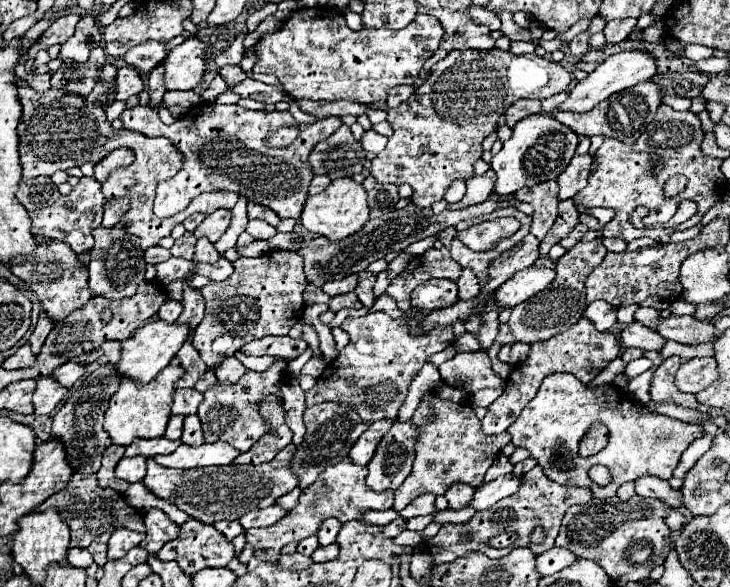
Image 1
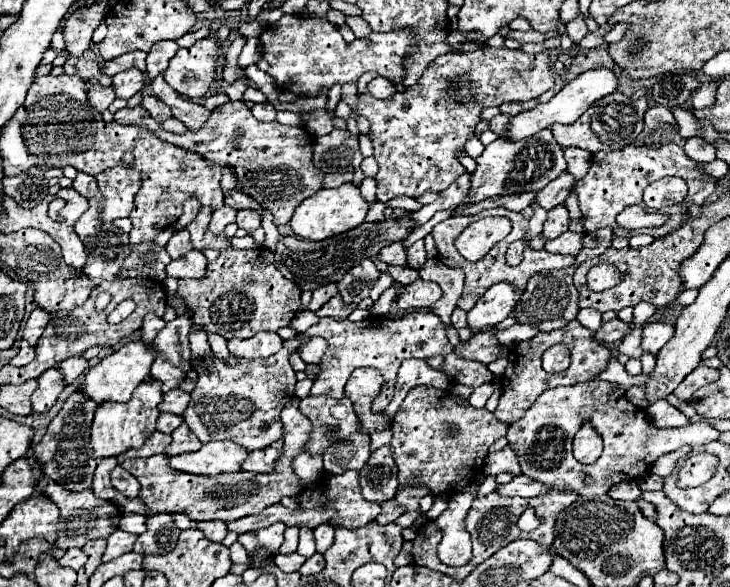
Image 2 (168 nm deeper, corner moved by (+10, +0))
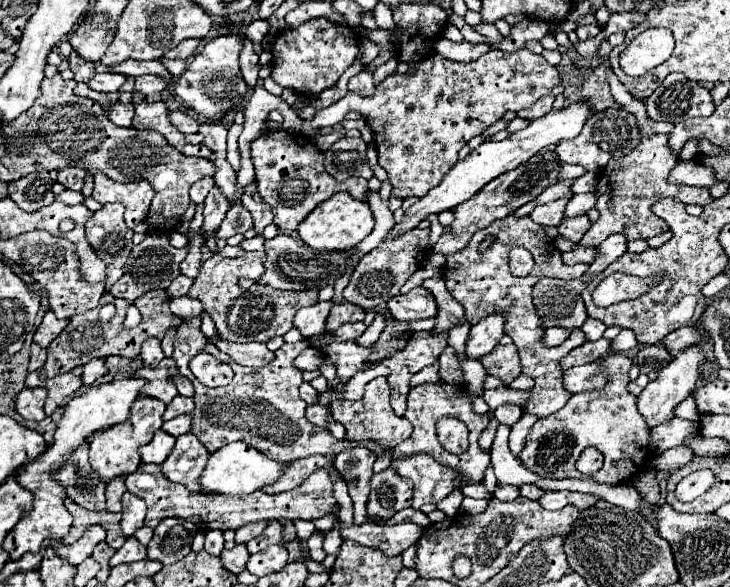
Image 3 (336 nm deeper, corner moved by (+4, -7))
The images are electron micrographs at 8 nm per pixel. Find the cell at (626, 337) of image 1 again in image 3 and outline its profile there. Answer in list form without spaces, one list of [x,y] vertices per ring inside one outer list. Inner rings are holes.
[[[680,327],[678,331],[672,331],[670,335],[664,337],[662,345],[670,351],[670,353],[678,353],[694,343],[700,343],[702,339],[706,339],[708,335],[696,327]]]

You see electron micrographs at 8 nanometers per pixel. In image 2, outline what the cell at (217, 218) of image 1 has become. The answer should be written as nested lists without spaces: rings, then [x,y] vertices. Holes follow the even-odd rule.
[[[222,206],[222,208],[218,208],[218,210],[214,210],[214,214],[212,214],[212,220],[210,220],[210,232],[212,234],[222,234],[224,232],[224,228],[228,226],[228,224],[232,224],[236,220],[236,208],[230,208],[230,206]]]

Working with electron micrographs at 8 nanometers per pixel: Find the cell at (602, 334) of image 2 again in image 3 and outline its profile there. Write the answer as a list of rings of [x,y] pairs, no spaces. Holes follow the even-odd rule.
[[[600,337],[598,341],[586,341],[584,345],[576,347],[566,357],[562,357],[562,361],[560,361],[562,371],[566,371],[566,369],[570,369],[574,365],[584,365],[584,363],[592,363],[594,359],[608,357],[612,353],[610,345],[612,345],[612,341],[606,339],[606,337]]]

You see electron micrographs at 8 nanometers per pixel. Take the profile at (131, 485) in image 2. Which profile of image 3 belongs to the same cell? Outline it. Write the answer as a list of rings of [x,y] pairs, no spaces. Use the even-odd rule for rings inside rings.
[[[126,491],[122,495],[122,523],[120,523],[124,535],[132,537],[132,533],[144,525],[144,517],[146,517],[144,499]]]

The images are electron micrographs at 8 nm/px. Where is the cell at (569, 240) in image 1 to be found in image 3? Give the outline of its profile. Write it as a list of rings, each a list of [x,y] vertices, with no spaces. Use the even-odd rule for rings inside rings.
[[[576,245],[574,249],[562,253],[562,261],[570,263],[570,265],[574,265],[574,263],[592,263],[592,259],[594,259],[594,249],[582,247],[582,245]]]

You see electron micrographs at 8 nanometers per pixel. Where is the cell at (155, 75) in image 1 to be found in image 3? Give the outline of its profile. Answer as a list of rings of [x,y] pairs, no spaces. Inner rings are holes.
[[[186,39],[186,41],[182,41],[178,47],[174,47],[168,55],[164,55],[166,59],[188,59],[194,51],[196,51],[196,47],[200,45],[200,41],[198,39]]]

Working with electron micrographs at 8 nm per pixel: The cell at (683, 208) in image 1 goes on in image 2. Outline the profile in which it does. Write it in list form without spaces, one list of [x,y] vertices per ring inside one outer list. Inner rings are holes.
[[[630,206],[622,210],[616,217],[616,222],[622,228],[650,228],[650,226],[660,226],[666,222],[664,214],[648,214],[640,206]]]

